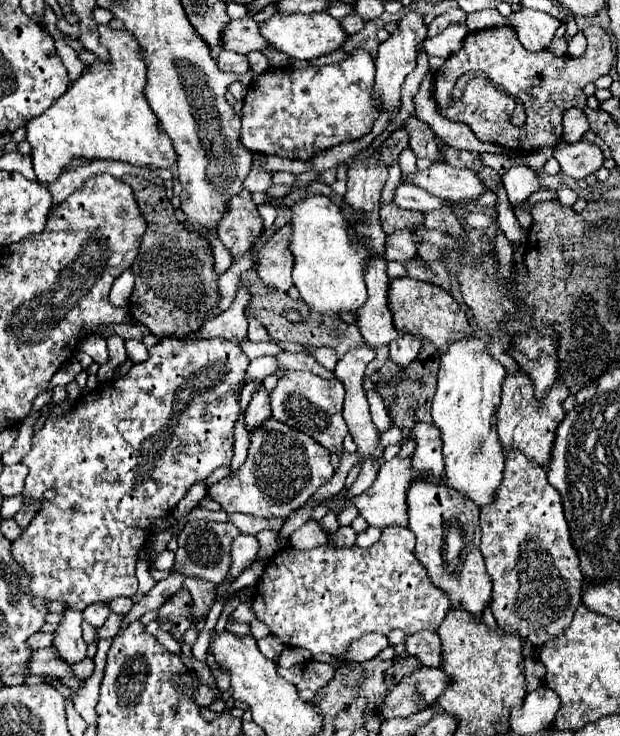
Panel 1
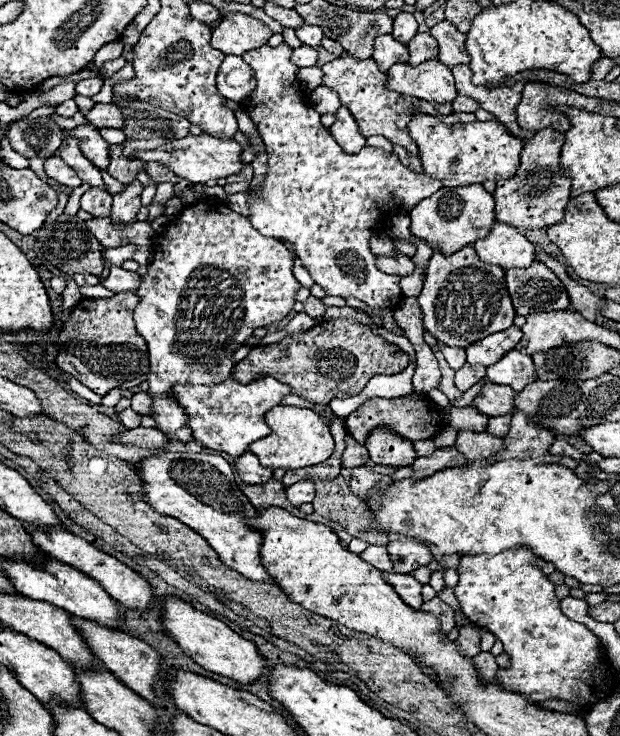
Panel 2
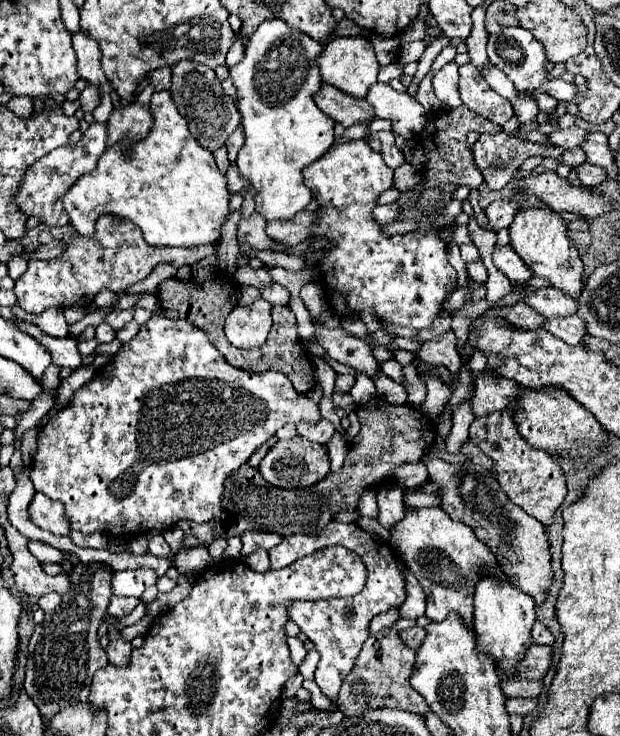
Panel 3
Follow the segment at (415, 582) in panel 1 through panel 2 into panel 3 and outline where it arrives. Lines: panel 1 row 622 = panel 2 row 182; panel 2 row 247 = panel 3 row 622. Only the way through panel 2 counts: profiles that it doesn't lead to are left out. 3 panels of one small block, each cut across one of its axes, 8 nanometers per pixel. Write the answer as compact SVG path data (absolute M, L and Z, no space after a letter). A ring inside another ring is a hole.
M328 522L324 528L324 534L290 534L288 538L282 538L278 546L274 546L270 554L270 568L286 568L292 562L296 562L300 556L306 556L310 552L316 552L324 546L344 546L344 548L356 548L356 554L364 560L364 564L370 564L370 578L366 580L366 586L360 594L352 598L330 598L320 602L292 602L288 606L288 618L298 624L298 628L308 636L308 640L314 644L314 648L320 652L320 662L316 668L316 684L320 686L322 694L332 698L336 702L338 690L346 674L352 670L354 660L362 648L362 644L368 638L368 624L376 614L388 612L390 608L398 608L406 600L406 582L404 582L404 564L396 558L388 542L374 540L366 530L362 530L358 524L342 524L342 522Z

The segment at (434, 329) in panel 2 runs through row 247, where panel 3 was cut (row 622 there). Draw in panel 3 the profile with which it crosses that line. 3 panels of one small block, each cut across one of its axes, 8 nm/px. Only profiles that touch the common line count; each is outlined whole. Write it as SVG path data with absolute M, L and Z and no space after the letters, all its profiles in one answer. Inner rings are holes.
M436 506L410 508L406 518L390 528L390 542L398 548L402 562L406 562L406 566L418 578L426 592L426 616L438 622L444 620L448 612L456 610L464 618L466 626L472 626L472 598L478 570L496 566L494 554L484 542L474 538L472 528L454 522L452 518L448 518L448 514L444 514L442 508Z

